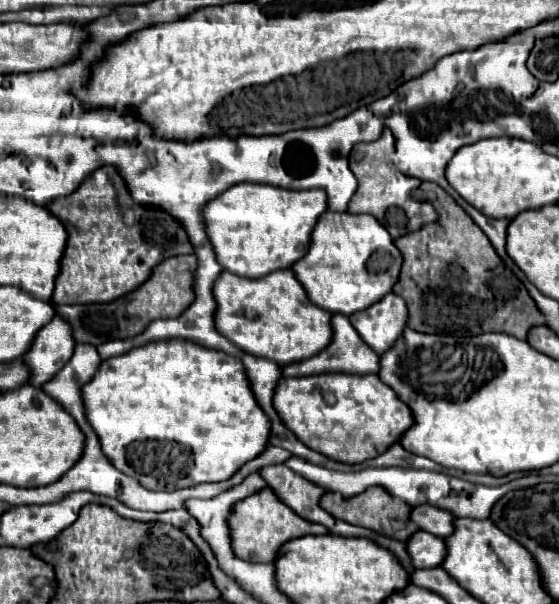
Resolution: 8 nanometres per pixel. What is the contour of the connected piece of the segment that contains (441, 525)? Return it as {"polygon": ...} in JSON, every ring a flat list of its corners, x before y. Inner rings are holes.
{"polygon":[[429,504,413,506,409,518,411,518,411,522,415,522,419,526,419,530,425,530,425,532,435,534,435,536,441,536,441,538,449,536,449,532,453,530,451,528,453,516,449,512,445,512,445,510,433,508]]}

